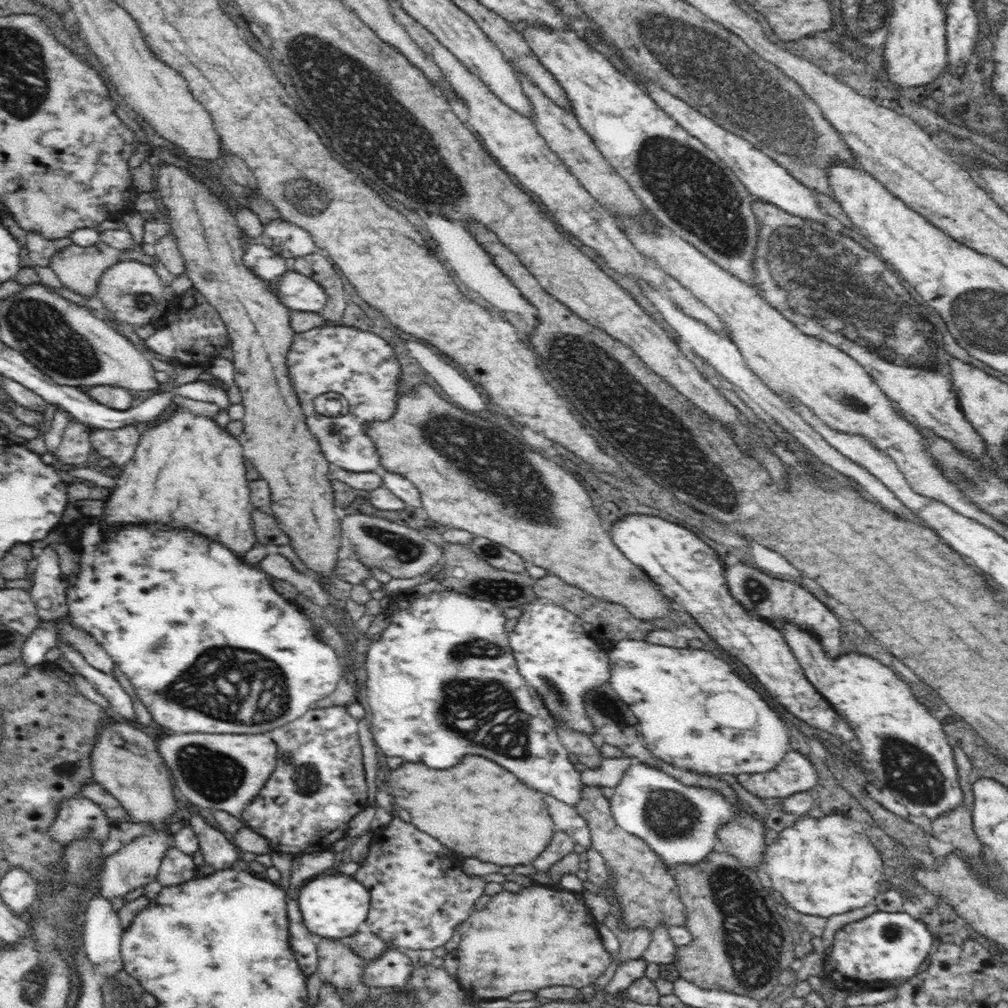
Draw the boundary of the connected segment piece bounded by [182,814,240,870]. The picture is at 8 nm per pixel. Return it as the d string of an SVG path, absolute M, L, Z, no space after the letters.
M190 814L190 818L182 824L196 832L200 840L200 852L204 854L208 866L216 866L216 870L228 870L230 864L238 860L240 852L234 848L232 838L208 824L202 814Z

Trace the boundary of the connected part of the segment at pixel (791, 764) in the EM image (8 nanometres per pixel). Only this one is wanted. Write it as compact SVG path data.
M788 752L778 768L764 774L742 774L738 784L758 798L788 798L798 792L810 792L818 784L818 772L798 752Z

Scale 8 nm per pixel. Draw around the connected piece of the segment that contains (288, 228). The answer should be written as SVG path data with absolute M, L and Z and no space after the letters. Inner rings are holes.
M274 220L272 224L264 226L264 234L262 234L262 242L272 248L276 254L280 254L284 260L286 258L302 258L308 254L318 252L312 236L298 228L296 224L290 222L278 222Z

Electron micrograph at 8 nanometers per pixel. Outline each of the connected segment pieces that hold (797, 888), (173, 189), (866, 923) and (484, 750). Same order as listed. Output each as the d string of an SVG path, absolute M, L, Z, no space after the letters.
M842 814L820 816L820 818L806 816L792 822L792 826L788 824L788 828L780 830L776 842L766 848L766 864L762 868L770 876L772 886L786 898L790 908L802 914L830 918L834 914L844 914L862 908L876 894L880 894L880 880L884 874L882 860L878 856L878 850L868 840L868 836L858 834L852 828L852 822L854 820L844 818Z
M164 166L158 176L160 196L164 200L164 206L168 208L170 218L170 230L176 236L178 250L186 262L188 278L192 280L194 288L198 288L204 298L218 310L222 322L228 328L228 338L234 346L234 366L236 366L236 386L242 392L242 404L246 408L246 414L242 418L244 430L238 436L242 442L242 452L246 456L246 462L252 462L254 468L260 472L260 480L268 482L272 502L268 504L268 512L274 516L278 530L290 538L290 546L294 550L294 556L310 574L316 574L320 580L318 584L328 584L330 580L338 578L336 566L344 556L344 532L342 532L342 520L336 514L334 508L334 490L330 486L330 462L322 454L318 440L306 426L306 416L302 416L302 408L298 404L298 398L290 386L288 370L286 370L286 354L290 350L290 344L296 336L296 332L288 326L288 316L284 304L274 298L268 282L262 282L256 278L250 268L244 266L242 256L246 250L246 234L240 236L238 228L234 228L234 216L226 214L226 206L220 204L200 182L194 182L188 174L184 174L180 168Z
M874 912L858 922L842 926L834 934L830 960L826 958L824 972L832 980L834 994L844 992L850 996L862 992L862 988L870 986L874 980L890 980L894 984L898 980L902 984L908 982L924 970L934 948L934 936L924 922L906 912Z
M442 588L442 592L430 592L430 596L402 596L396 594L394 600L394 608L392 608L392 624L382 632L380 640L372 642L366 654L366 670L368 680L366 680L366 690L368 690L368 706L372 708L372 738L378 746L378 750L382 754L388 756L402 756L406 758L406 764L416 764L416 762L424 762L432 768L450 768L452 764L456 764L464 754L480 754L486 756L490 760L496 760L500 766L512 770L520 780L524 780L526 784L534 786L538 792L542 794L552 794L554 800L560 800L562 804L568 806L578 806L580 802L584 802L584 782L582 782L582 772L576 770L576 766L570 762L568 758L568 750L562 744L562 738L558 736L554 722L550 718L546 718L546 714L540 710L540 704L534 702L534 698L528 694L528 688L524 684L524 678L520 676L520 672L516 672L516 662L514 662L514 654L510 650L510 642L506 640L506 632L504 632L504 616L496 610L496 606L492 606L492 602L482 602L482 600L474 600L474 598L466 598L462 594L456 594L452 590Z

